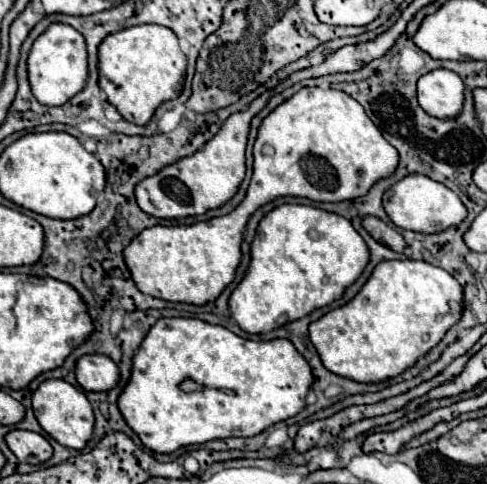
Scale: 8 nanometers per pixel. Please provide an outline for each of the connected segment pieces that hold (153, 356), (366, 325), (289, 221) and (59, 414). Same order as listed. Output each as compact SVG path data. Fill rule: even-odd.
M163 317L159 319L139 345L131 377L117 399L119 411L127 425L137 433L143 445L155 453L171 453L179 447L205 443L225 437L253 437L269 425L297 415L305 407L305 395L311 387L311 369L303 355L291 345L289 339L251 341L243 339L223 325L211 325L201 319ZM185 379L197 379L205 385L205 391L183 393L179 383Z
M413 259L381 261L349 303L309 325L309 339L331 373L375 383L403 373L435 347L461 311L463 289L445 269Z
M279 205L259 221L257 235L251 243L251 263L247 267L243 281L233 289L229 297L231 317L245 333L251 335L277 329L289 321L305 317L313 309L319 309L339 299L343 291L361 275L367 261L369 249L363 237L353 229L353 225L345 217L339 217L313 205Z
M47 379L43 381L37 391L33 391L31 395L31 405L33 405L33 413L39 421L39 425L43 427L45 433L49 433L57 443L61 443L63 447L71 447L71 449L83 449L85 443L91 439L93 433L93 409L85 397L85 393L77 387L73 387L71 383L63 381L63 379Z

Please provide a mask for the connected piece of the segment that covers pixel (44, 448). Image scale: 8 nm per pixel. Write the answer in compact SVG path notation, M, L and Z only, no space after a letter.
M13 429L5 435L5 441L9 449L15 453L15 457L23 463L39 465L53 455L53 447L49 445L49 441L43 435L33 431Z

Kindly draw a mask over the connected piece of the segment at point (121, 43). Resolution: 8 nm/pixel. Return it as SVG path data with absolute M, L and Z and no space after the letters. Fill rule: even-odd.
M133 25L107 35L99 45L99 87L101 91L105 91L107 101L117 107L121 117L137 125L145 125L151 119L153 111L163 101L175 99L181 93L185 71L187 71L187 57L179 49L177 35L161 25Z

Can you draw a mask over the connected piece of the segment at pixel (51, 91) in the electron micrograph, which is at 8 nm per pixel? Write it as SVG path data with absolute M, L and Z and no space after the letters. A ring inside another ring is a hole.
M51 23L35 41L27 57L33 95L41 105L63 105L79 93L87 81L87 49L83 35L67 23Z

